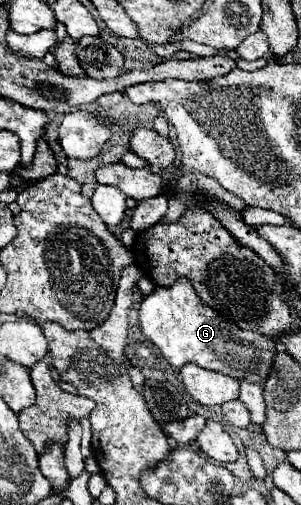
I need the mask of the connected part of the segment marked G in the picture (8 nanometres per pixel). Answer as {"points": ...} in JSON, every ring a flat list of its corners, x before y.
{"points":[[183,276,169,288,155,286,153,292,141,300,139,326,173,368,195,362,201,368,225,372,229,376,235,376,237,380,245,378,263,384,277,352,277,346,271,338,241,330,237,328,237,324,225,320,215,310,205,306,197,296,193,284]]}

